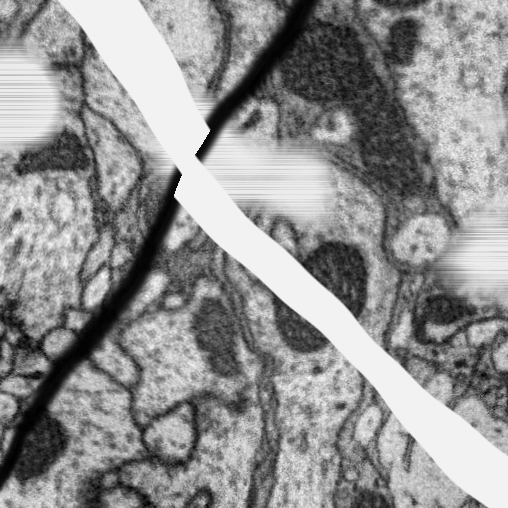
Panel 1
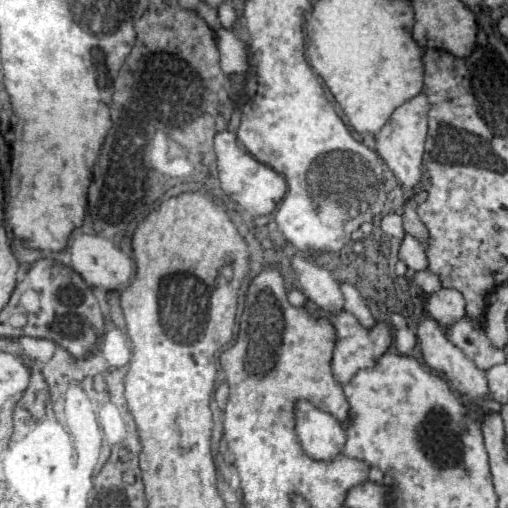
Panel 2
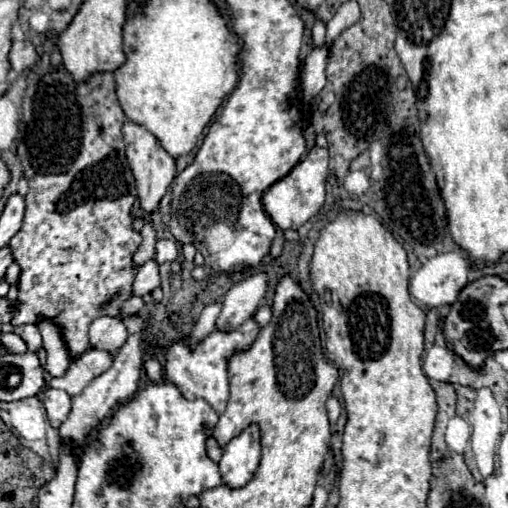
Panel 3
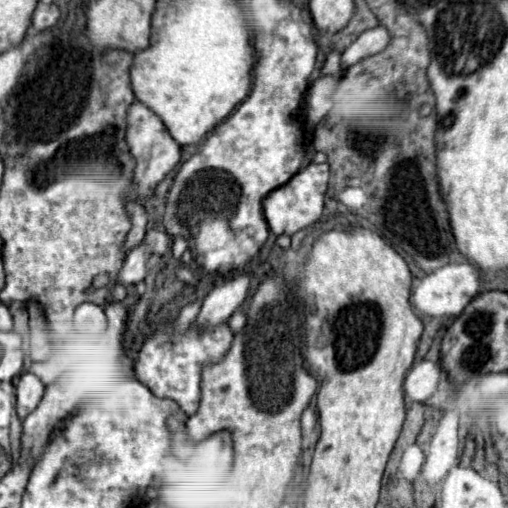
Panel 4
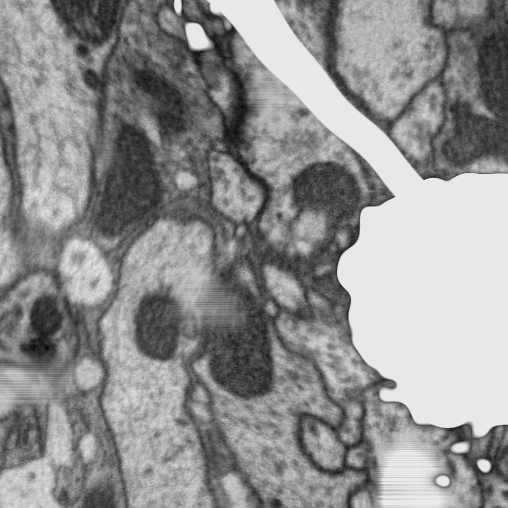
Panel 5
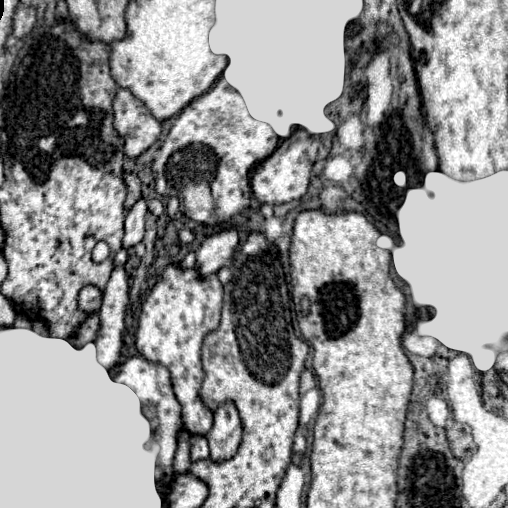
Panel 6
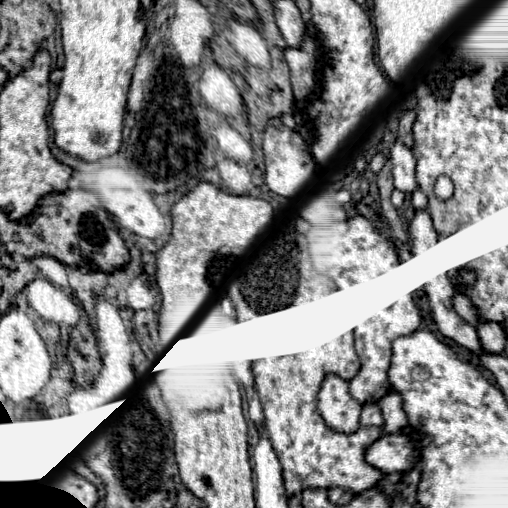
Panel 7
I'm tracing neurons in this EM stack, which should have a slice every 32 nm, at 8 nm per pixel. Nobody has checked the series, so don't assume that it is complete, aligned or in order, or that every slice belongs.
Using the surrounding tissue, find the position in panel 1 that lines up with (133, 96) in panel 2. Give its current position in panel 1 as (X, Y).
(363, 70)

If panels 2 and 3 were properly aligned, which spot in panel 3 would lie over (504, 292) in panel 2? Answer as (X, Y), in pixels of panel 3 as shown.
(48, 323)

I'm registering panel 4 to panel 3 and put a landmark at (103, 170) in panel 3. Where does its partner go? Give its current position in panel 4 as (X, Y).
(94, 147)

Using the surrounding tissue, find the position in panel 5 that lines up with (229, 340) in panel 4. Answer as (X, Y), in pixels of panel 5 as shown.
(277, 328)

